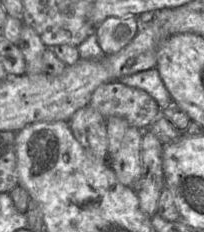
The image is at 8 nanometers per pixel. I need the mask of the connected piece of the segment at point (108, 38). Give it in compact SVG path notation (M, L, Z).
M136 16L109 17L95 28L97 42L105 55L127 46L136 36L140 22Z

